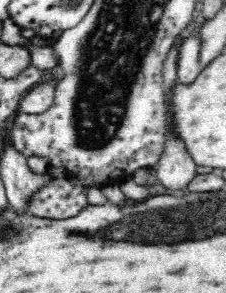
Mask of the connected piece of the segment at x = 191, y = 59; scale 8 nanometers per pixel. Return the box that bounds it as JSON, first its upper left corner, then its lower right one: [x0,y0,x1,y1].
[176,36,203,84]

